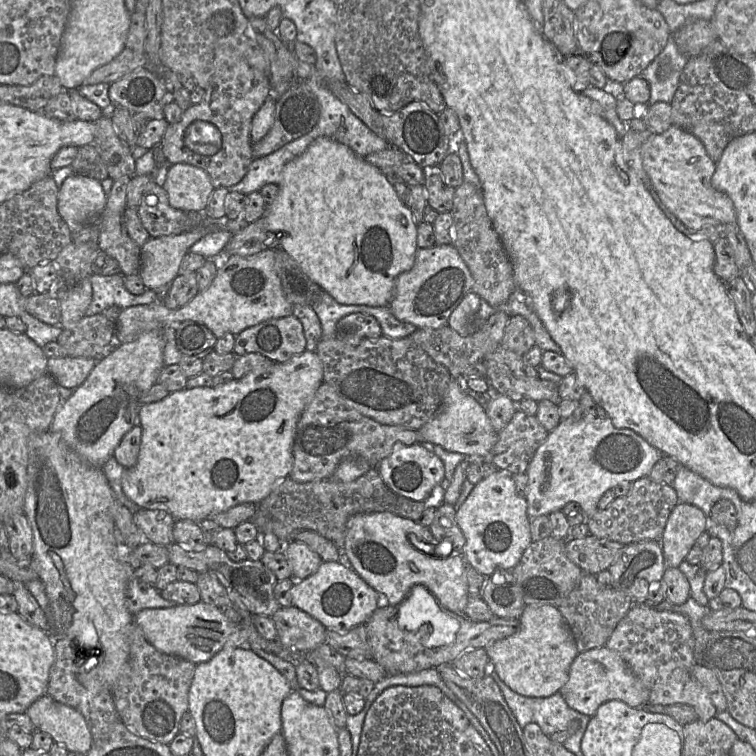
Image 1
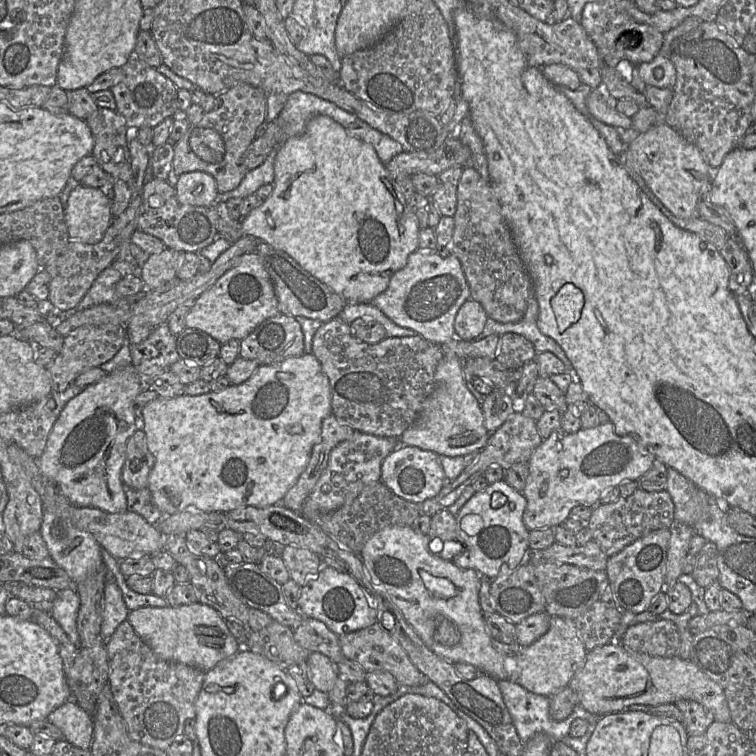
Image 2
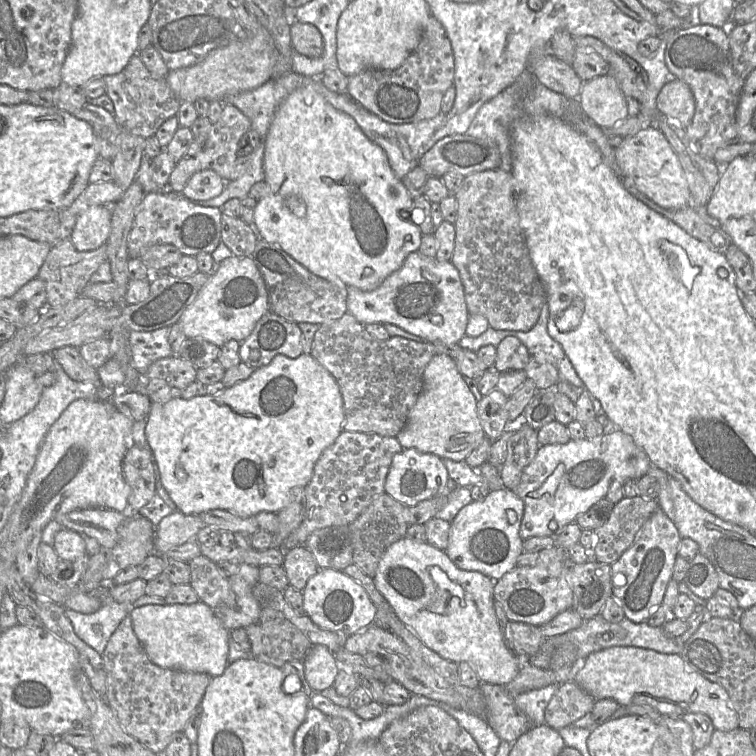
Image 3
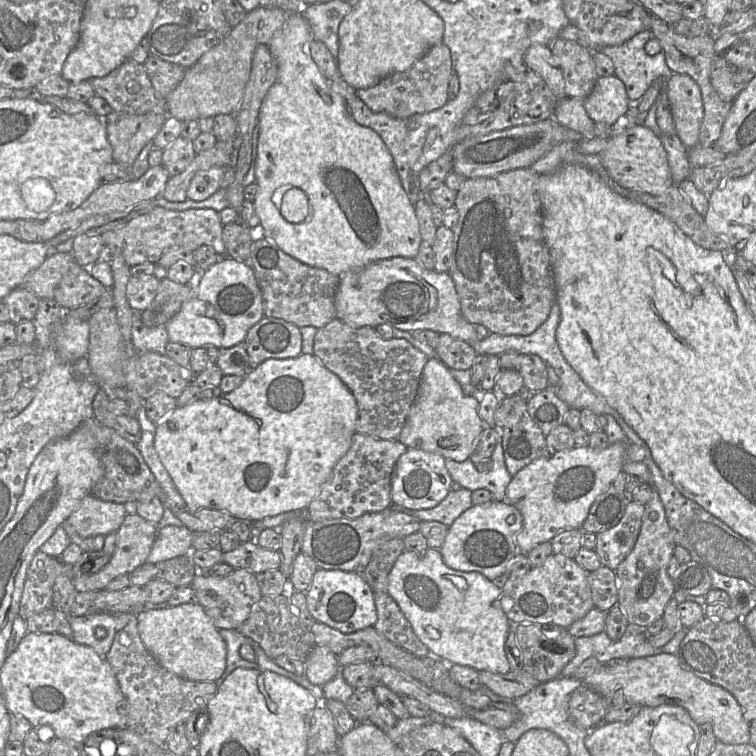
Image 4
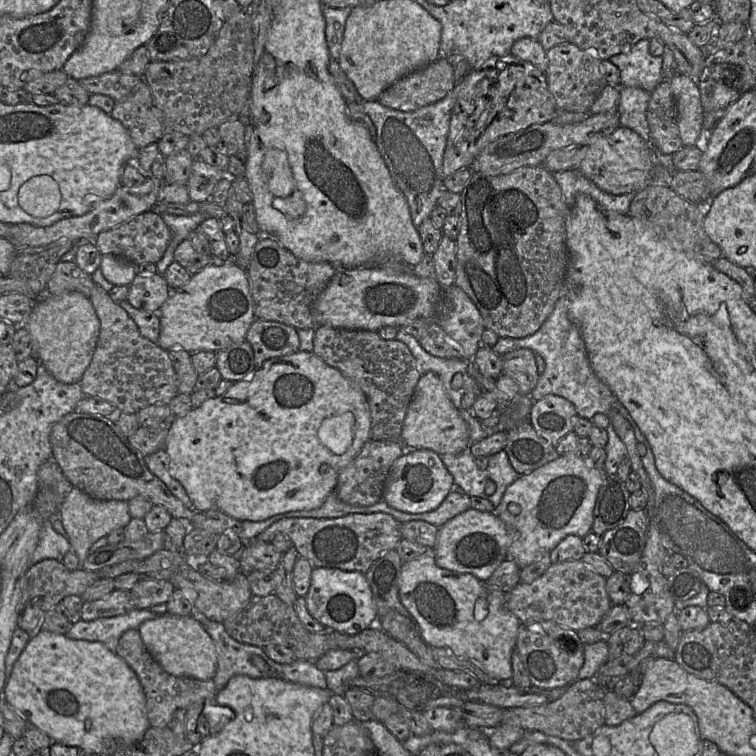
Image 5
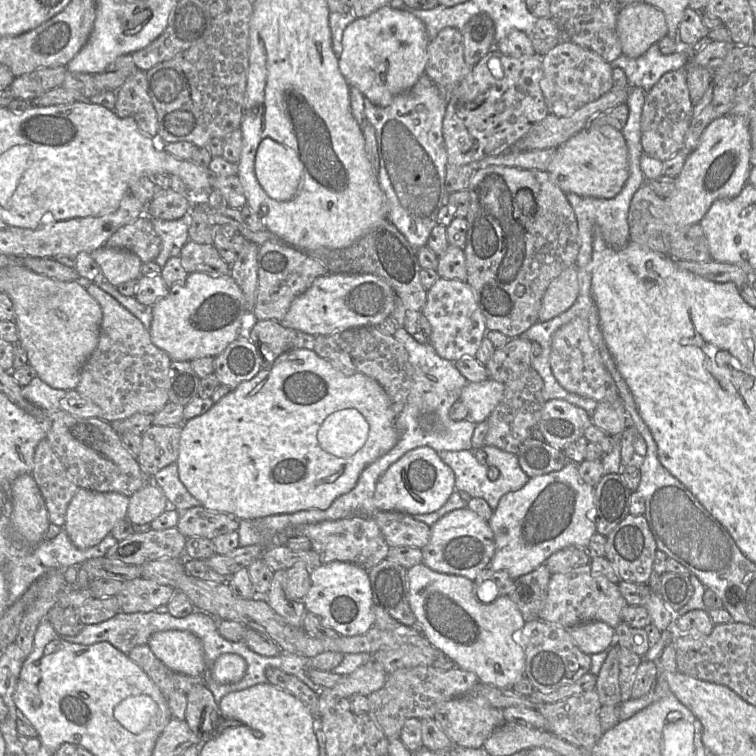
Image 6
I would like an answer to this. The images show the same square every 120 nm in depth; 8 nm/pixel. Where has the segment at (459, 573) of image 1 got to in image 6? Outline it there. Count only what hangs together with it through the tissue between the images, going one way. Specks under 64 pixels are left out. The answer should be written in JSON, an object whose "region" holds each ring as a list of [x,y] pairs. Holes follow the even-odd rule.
{"region":[[[423,562],[407,569],[409,604],[432,646],[452,659],[456,666],[474,672],[483,684],[512,689],[525,676],[525,653],[522,628],[525,620],[508,595],[499,595],[491,603],[483,603],[474,592],[473,581],[460,575],[440,573]]]}

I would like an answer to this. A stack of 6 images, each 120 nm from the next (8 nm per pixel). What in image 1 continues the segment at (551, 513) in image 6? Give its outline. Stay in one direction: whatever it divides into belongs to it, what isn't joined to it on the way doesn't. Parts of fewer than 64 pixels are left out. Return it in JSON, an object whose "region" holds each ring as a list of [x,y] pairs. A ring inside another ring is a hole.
{"region":[[[585,416],[580,420],[561,420],[538,447],[525,472],[528,477],[527,514],[530,519],[549,515],[562,510],[567,503],[575,502],[580,505],[585,516],[590,517],[598,510],[598,502],[607,490],[622,482],[634,482],[647,477],[663,456],[662,451],[650,445],[633,430],[615,428],[609,417]]]}

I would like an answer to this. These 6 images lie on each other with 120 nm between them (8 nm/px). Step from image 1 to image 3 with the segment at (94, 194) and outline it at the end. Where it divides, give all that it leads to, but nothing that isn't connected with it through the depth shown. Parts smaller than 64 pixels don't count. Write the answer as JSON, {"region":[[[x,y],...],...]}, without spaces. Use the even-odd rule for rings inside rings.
{"region":[[[93,205],[77,216],[69,239],[78,251],[92,251],[107,242],[110,229],[110,206]]]}

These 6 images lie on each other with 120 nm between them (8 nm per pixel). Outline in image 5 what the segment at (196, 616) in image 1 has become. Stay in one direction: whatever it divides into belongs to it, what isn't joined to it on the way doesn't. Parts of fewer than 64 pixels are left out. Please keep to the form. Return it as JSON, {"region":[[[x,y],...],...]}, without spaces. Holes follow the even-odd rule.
{"region":[[[167,612],[144,621],[138,630],[148,652],[170,675],[198,680],[213,679],[217,670],[215,645],[202,624],[192,614],[178,616]]]}

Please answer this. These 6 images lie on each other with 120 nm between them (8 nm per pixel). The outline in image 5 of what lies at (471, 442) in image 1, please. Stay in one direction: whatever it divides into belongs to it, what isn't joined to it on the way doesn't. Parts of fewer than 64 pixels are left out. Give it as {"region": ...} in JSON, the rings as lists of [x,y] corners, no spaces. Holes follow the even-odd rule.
{"region":[[[432,371],[422,374],[414,390],[404,419],[400,442],[406,447],[406,449],[430,449],[439,455],[458,455],[469,450],[469,439],[470,432],[468,424],[463,419],[461,411],[452,403],[452,400],[445,390],[439,376]]]}

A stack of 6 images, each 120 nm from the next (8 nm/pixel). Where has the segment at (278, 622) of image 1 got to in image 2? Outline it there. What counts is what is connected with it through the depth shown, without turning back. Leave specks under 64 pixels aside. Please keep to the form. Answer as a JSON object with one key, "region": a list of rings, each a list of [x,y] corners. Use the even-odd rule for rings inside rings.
{"region":[[[305,617],[301,624],[293,629],[293,635],[304,649],[309,652],[320,652],[335,664],[345,658],[339,644],[339,636],[320,620]]]}

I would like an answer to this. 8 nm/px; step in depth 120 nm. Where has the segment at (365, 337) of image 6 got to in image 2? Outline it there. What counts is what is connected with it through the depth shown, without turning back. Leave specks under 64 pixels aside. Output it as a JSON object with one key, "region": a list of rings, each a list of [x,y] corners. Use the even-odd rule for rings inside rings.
{"region":[[[341,318],[323,323],[312,341],[312,353],[321,363],[328,377],[331,392],[332,414],[340,424],[347,425],[363,433],[400,438],[417,419],[423,402],[434,388],[435,370],[443,358],[441,345],[433,343],[421,335],[386,337],[378,343],[369,344],[351,333],[350,324]]]}

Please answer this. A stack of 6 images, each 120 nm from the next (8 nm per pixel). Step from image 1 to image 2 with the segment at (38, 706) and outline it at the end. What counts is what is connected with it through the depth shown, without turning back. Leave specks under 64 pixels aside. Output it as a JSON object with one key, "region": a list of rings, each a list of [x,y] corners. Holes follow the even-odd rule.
{"region":[[[69,700],[53,710],[47,717],[63,733],[64,740],[74,747],[90,749],[93,739],[93,717],[74,700]]]}

